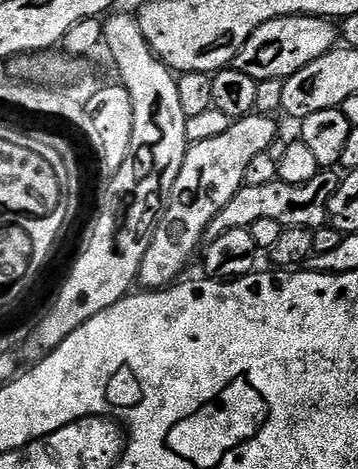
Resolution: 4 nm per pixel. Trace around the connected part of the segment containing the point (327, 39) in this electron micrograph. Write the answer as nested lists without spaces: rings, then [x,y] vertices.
[[[285,16],[264,22],[244,42],[240,54],[233,67],[240,69],[253,80],[280,80],[296,74],[296,70],[304,70],[308,62],[316,62],[324,54],[328,54],[340,40],[340,32],[331,21],[321,16]]]

